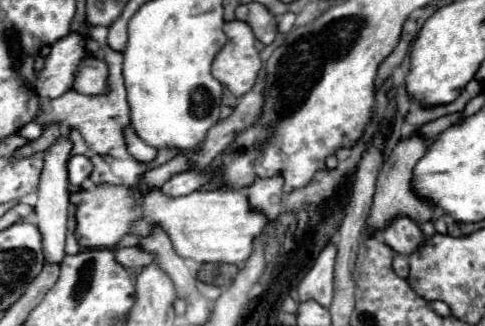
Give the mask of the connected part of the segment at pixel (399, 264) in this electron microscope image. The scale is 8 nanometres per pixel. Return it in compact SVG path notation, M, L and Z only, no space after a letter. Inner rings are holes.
M395 255L395 259L393 259L393 271L395 271L401 279L407 279L407 275L409 275L407 255Z

